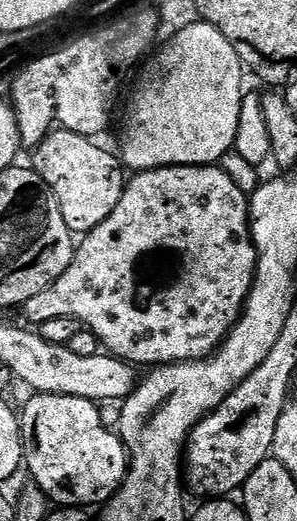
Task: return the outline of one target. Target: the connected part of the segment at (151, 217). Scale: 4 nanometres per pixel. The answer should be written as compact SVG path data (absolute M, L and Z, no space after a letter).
M219 165L163 166L157 170L133 173L127 179L122 200L118 200L118 208L114 208L114 212L110 212L110 216L106 216L106 220L102 220L102 224L98 224L98 228L91 230L77 245L70 268L66 268L66 272L62 272L62 276L58 276L58 280L54 280L50 288L38 292L38 296L24 302L22 313L33 322L32 324L58 320L58 316L78 320L81 327L94 331L100 337L100 345L107 353L140 368L155 368L169 362L198 362L215 354L221 342L227 338L228 331L233 330L239 322L254 279L256 245L252 242L249 195L244 194L242 188L238 188L238 184L234 184L234 180L230 180L230 176L226 176L226 172Z

